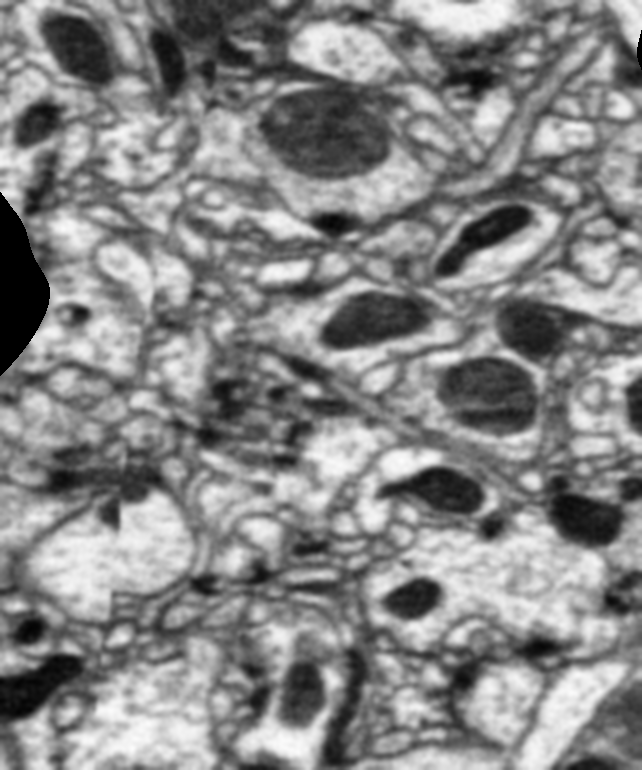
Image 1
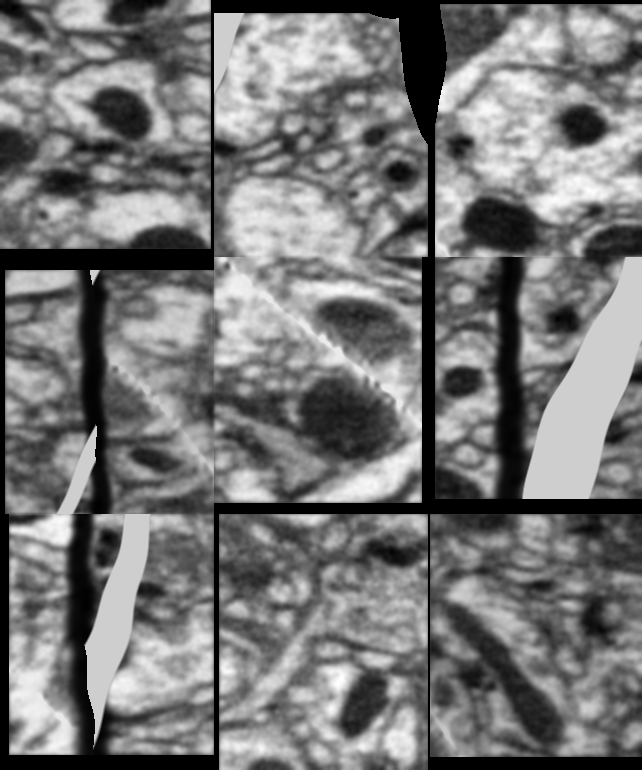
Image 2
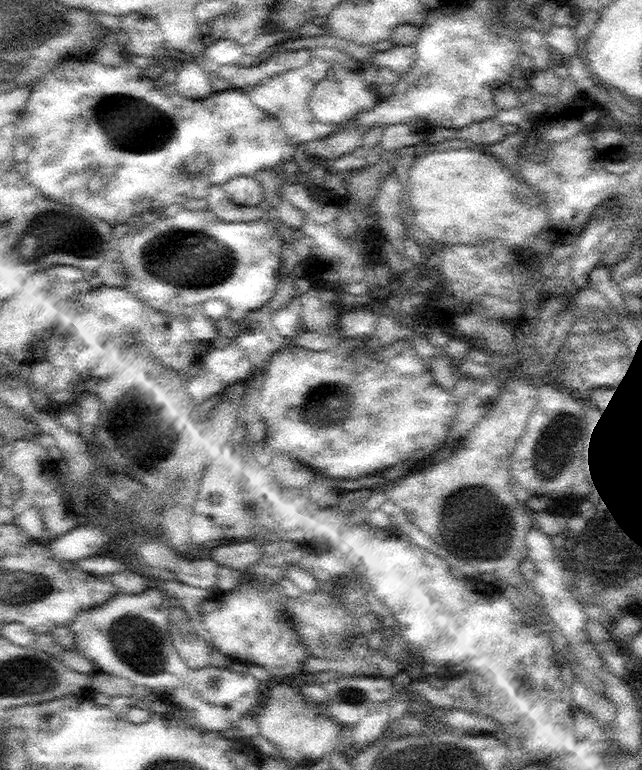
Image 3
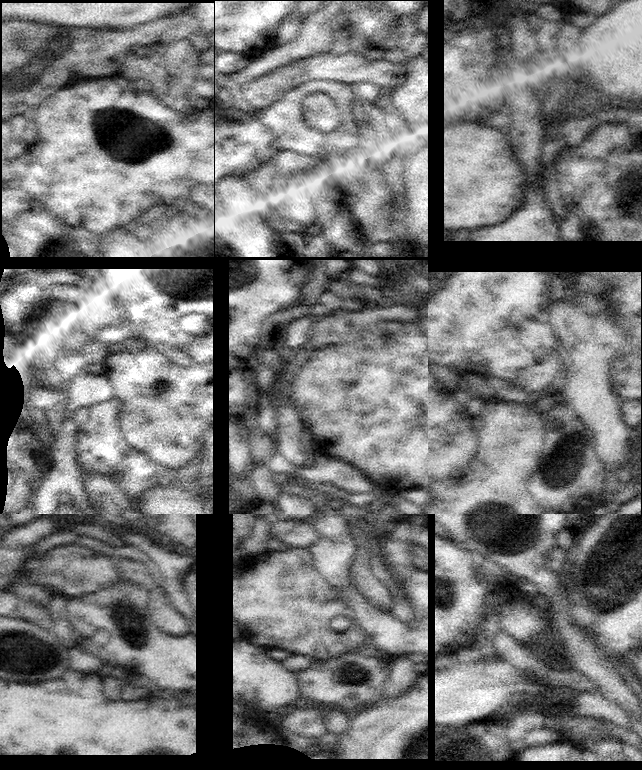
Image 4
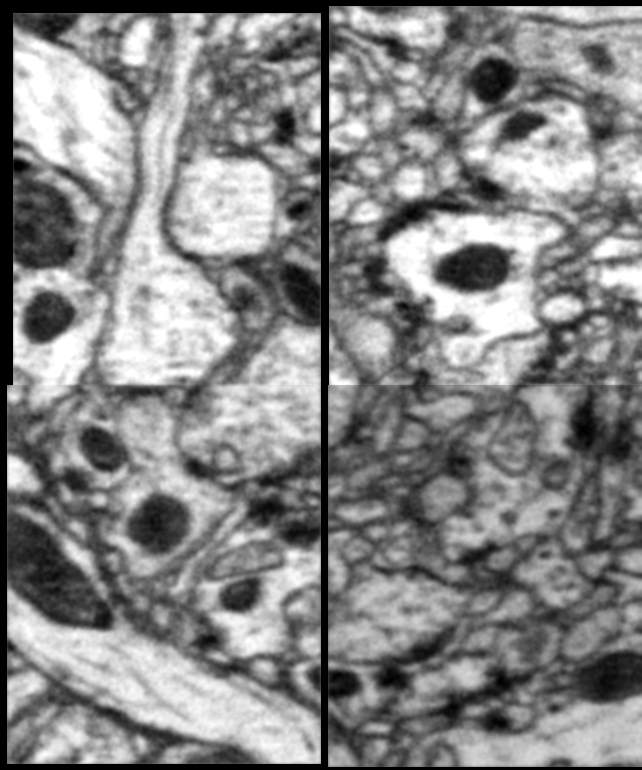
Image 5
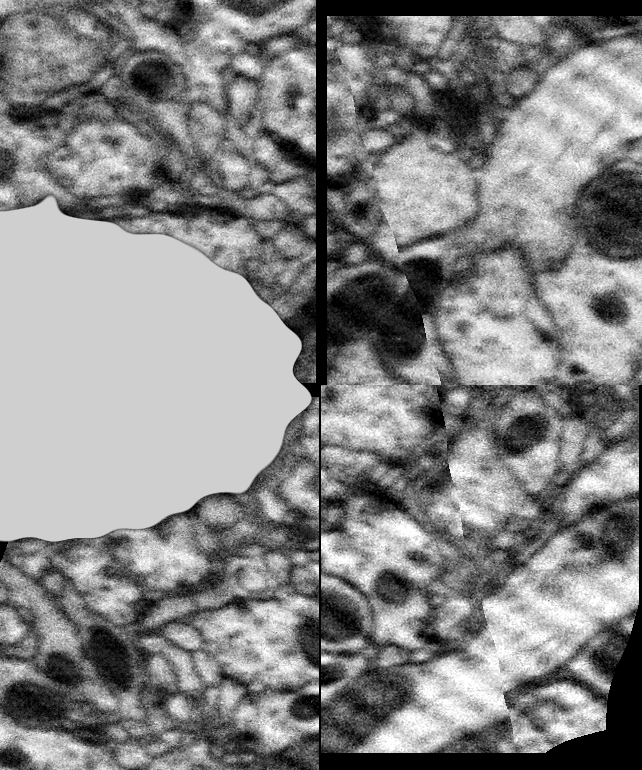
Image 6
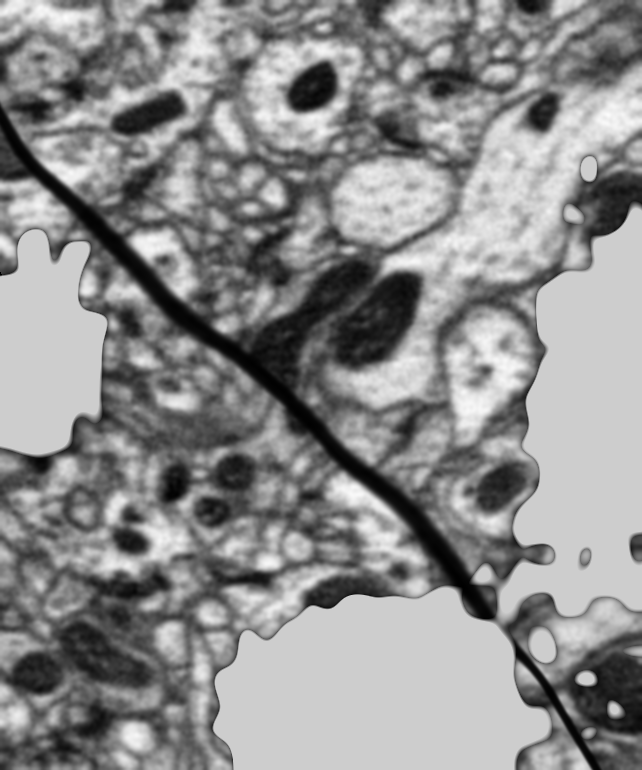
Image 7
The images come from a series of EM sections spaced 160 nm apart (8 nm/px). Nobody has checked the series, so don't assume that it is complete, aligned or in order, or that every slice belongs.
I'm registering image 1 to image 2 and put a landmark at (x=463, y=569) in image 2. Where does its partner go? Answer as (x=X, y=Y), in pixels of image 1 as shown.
(x=161, y=206)

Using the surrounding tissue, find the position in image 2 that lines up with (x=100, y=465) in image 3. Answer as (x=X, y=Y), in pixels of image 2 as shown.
(x=310, y=451)

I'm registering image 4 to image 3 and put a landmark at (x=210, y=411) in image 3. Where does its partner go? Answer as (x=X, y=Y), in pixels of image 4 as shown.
(x=242, y=414)

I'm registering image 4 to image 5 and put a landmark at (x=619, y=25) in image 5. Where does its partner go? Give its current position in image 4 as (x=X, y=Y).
(x=21, y=27)

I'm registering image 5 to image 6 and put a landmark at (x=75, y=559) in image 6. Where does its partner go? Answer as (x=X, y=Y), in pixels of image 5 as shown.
(x=573, y=532)

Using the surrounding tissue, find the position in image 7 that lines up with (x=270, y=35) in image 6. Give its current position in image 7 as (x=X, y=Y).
(x=258, y=40)

